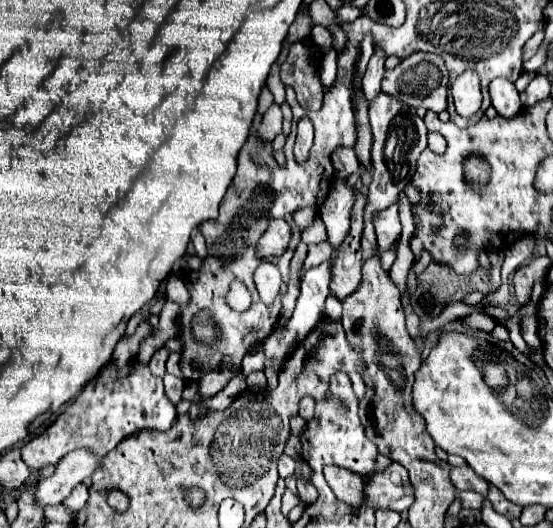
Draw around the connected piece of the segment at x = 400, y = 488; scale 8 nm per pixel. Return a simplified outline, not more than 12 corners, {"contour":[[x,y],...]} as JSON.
{"contour":[[392,462],[366,480],[366,502],[404,512],[414,488]]}

